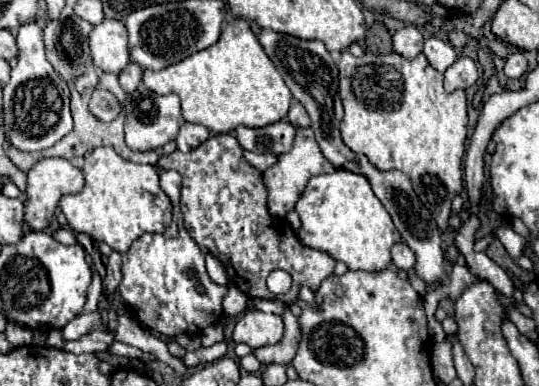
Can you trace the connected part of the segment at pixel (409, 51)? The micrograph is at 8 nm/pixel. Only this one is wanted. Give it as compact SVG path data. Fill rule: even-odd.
M405 25L393 35L393 49L405 59L415 59L423 51L423 35L415 25Z

